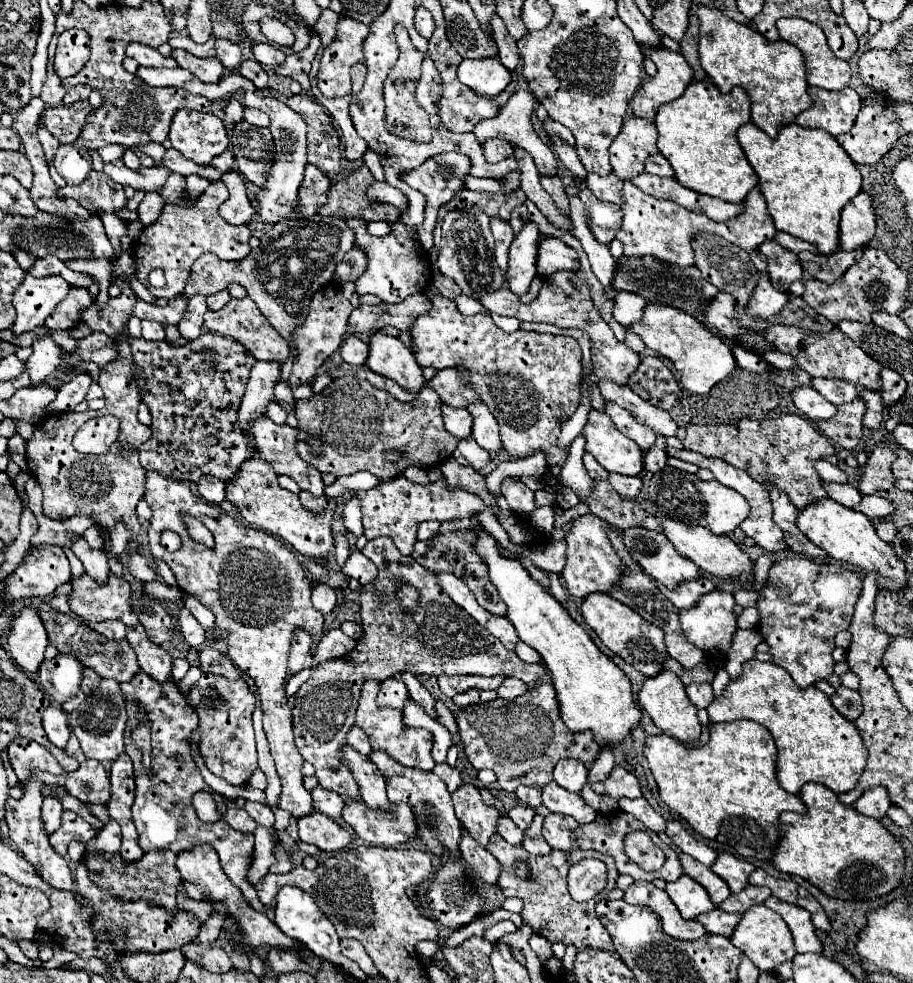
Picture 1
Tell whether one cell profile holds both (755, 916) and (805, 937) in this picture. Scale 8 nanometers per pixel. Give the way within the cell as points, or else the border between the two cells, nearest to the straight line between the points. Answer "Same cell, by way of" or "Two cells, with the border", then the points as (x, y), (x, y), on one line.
Two cells, with the border (764, 904), (768, 909), (778, 913), (790, 928), (797, 954)

